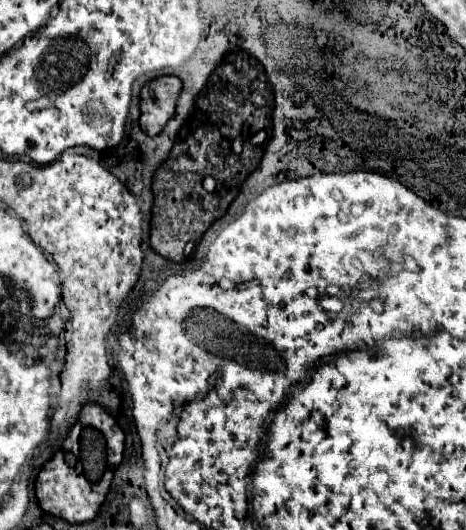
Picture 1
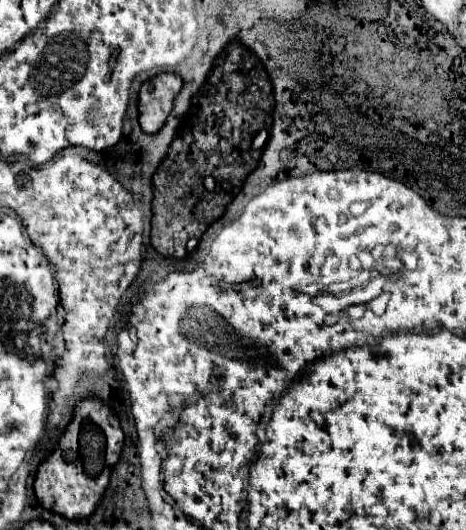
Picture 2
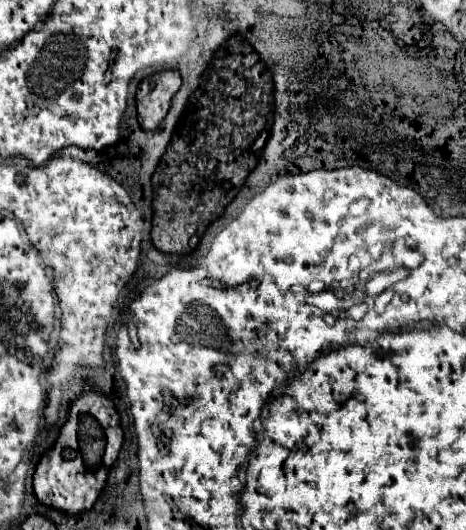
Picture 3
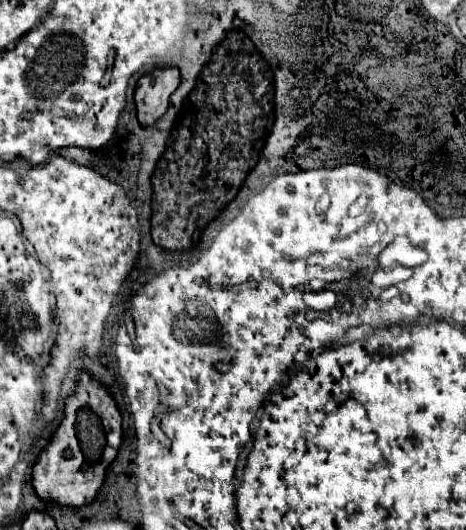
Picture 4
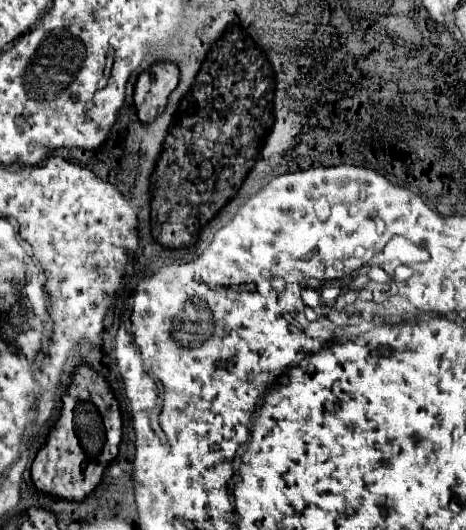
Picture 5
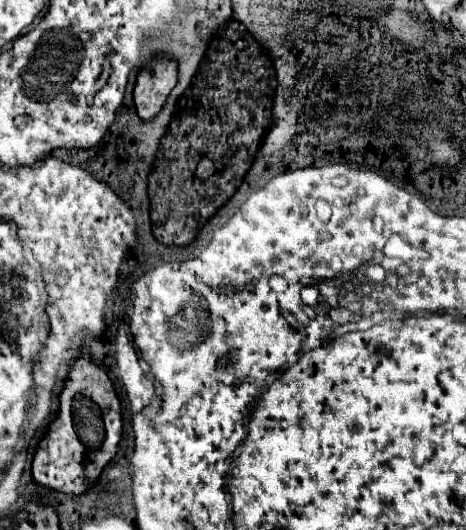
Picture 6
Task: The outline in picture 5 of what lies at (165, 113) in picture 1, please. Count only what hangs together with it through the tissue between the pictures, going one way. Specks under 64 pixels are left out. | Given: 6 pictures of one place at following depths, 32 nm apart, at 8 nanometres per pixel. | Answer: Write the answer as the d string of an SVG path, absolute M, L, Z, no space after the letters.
M152 64L150 70L142 72L134 90L134 104L142 124L150 124L166 110L168 96L178 86L176 64Z

